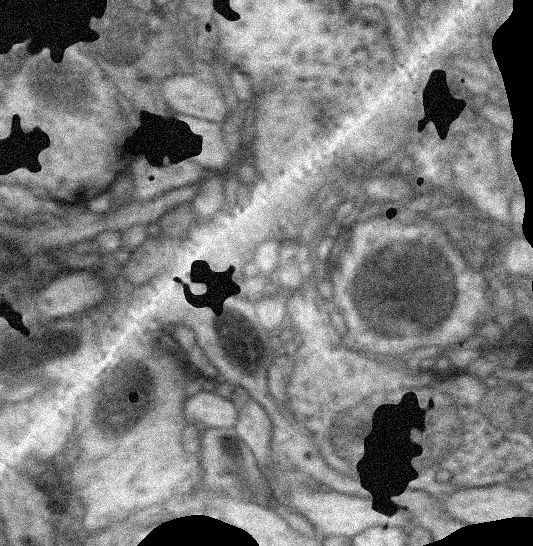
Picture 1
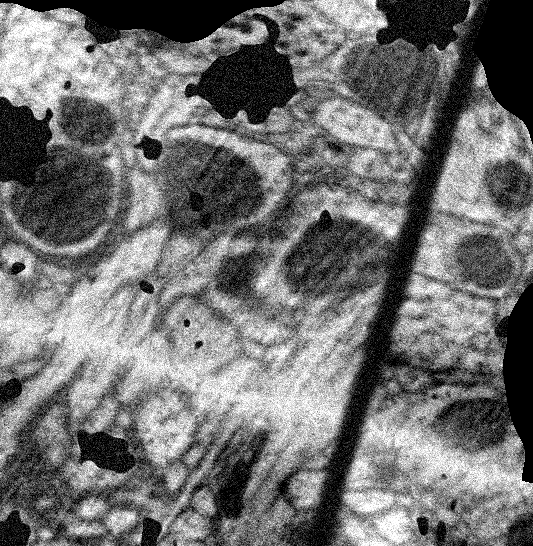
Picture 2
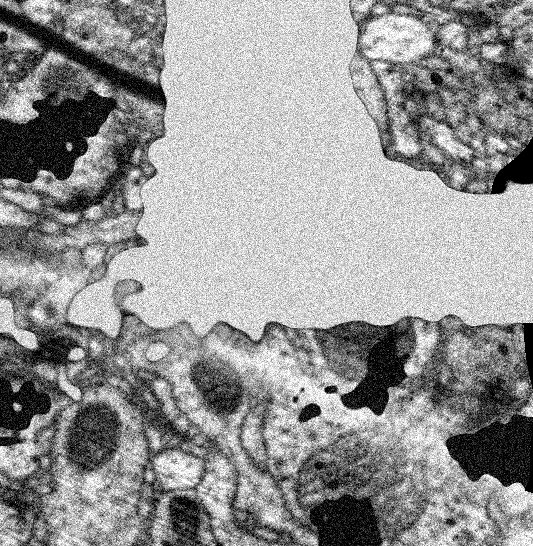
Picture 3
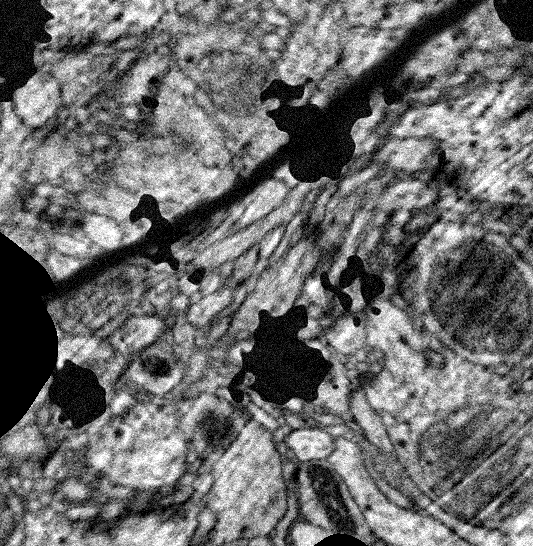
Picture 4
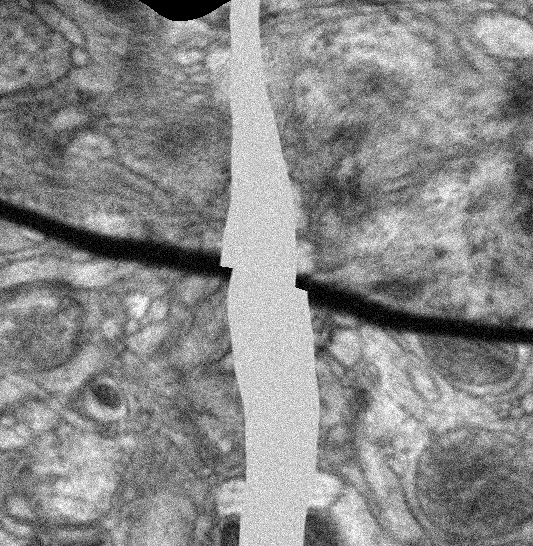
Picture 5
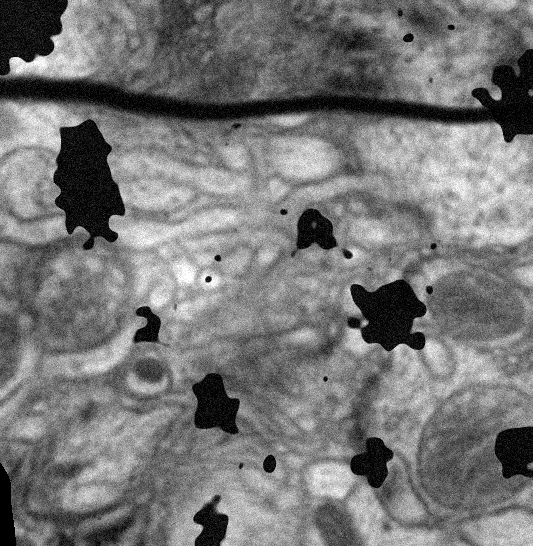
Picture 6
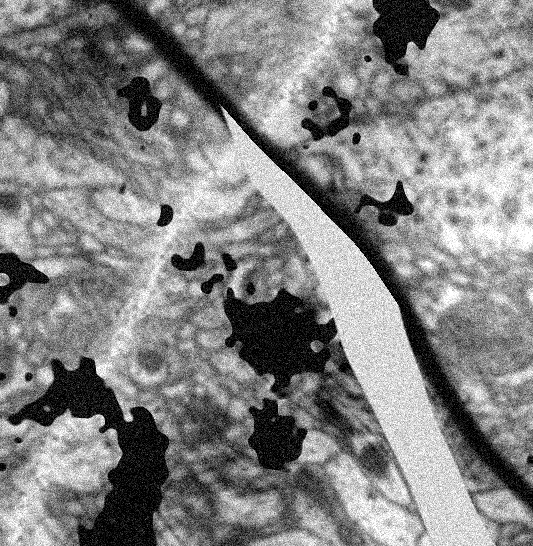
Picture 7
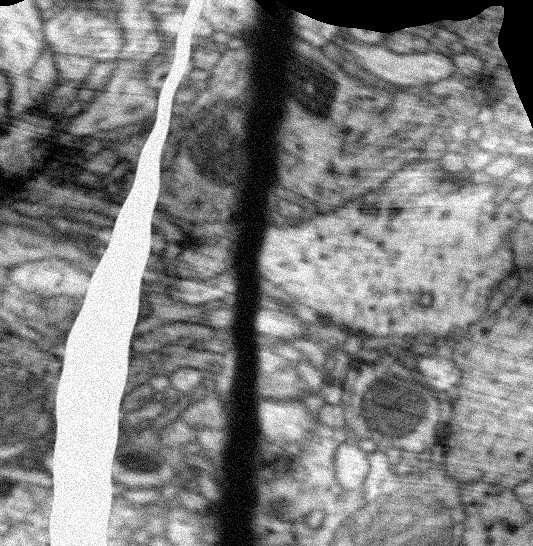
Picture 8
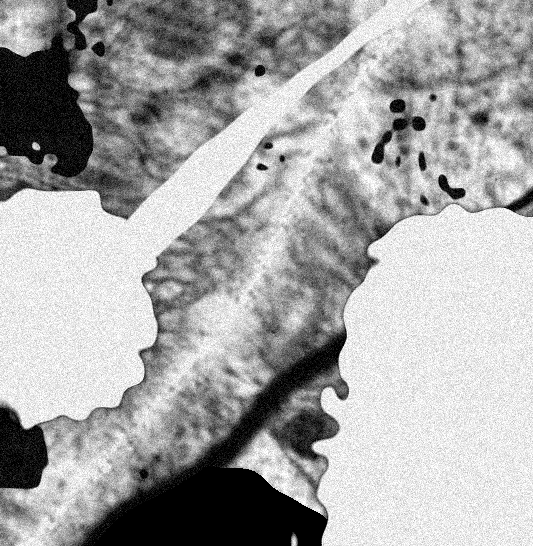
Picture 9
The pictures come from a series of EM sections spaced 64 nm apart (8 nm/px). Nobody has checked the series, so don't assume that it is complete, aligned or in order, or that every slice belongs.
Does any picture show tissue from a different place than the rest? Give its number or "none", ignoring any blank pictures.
2

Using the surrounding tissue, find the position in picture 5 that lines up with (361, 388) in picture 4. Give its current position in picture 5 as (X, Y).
(362, 412)

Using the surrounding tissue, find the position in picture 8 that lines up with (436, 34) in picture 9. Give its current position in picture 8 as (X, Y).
(324, 155)

